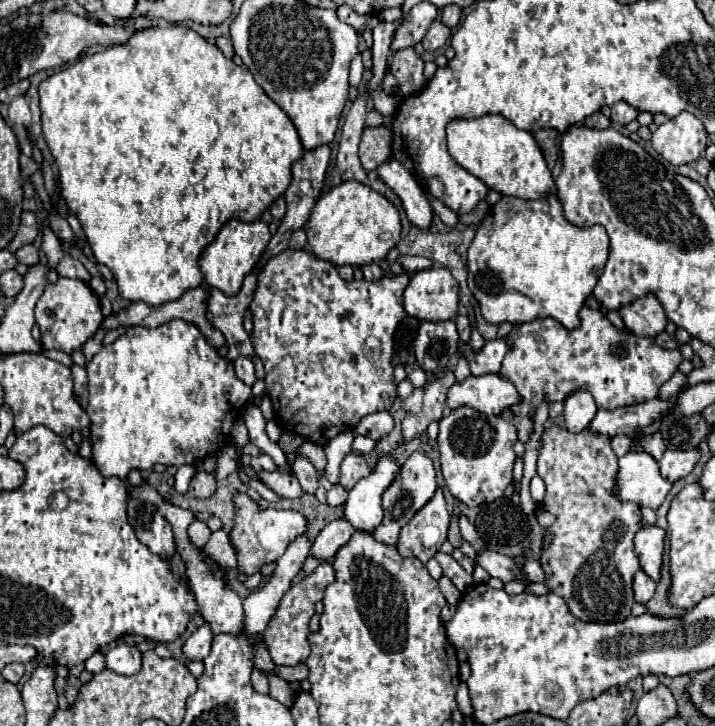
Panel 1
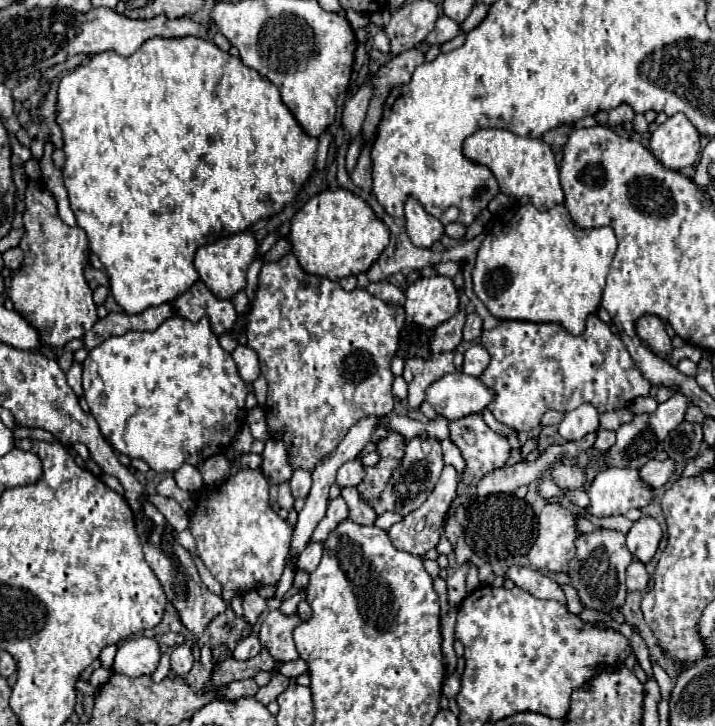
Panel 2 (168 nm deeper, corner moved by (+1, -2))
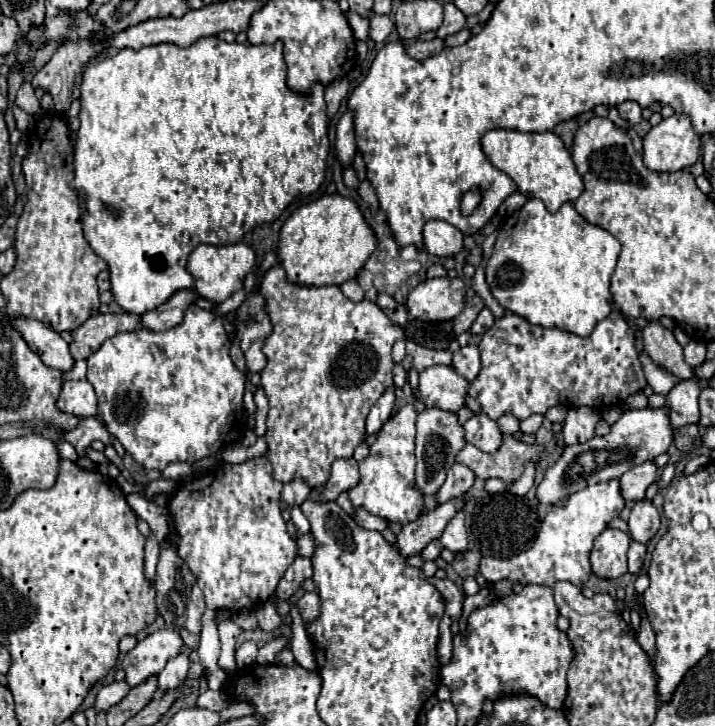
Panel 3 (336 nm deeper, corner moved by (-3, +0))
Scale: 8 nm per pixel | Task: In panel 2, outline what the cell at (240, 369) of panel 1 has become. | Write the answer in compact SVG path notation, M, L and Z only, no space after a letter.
M239 344L233 352L233 360L237 364L237 370L239 370L239 376L251 384L257 376L259 376L259 358L255 354L255 350Z

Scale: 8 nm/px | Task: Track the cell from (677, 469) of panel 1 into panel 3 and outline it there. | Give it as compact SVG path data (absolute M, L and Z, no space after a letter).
M643 462L631 468L631 472L623 474L619 480L623 484L623 496L627 496L629 502L639 502L643 500L645 490L657 480L657 466L655 462Z

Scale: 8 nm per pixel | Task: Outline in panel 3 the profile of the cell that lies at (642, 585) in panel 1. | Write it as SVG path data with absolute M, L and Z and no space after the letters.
M631 542L629 548L629 574L641 574L643 566L645 566L645 554L647 548L639 542Z

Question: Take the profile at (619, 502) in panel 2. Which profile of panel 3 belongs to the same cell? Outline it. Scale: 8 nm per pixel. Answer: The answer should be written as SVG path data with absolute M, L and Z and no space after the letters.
M617 478L609 482L591 484L571 494L563 504L555 504L549 510L549 514L541 522L541 530L531 550L525 550L507 560L483 558L479 570L489 582L511 580L511 582L521 582L523 586L527 584L553 586L553 582L567 580L575 586L581 586L591 576L589 552L593 548L593 540L605 530L605 524L609 520L621 514L625 504L627 500L621 494L621 482Z

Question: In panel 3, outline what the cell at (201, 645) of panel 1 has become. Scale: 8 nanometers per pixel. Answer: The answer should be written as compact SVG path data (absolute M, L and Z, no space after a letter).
M177 654L159 672L159 688L163 690L177 688L187 678L187 672L189 672L189 658L185 654Z

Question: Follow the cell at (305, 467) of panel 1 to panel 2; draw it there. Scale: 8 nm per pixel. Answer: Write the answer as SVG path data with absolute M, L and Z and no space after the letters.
M295 470L289 484L291 484L293 498L307 498L311 490L311 474L307 470Z

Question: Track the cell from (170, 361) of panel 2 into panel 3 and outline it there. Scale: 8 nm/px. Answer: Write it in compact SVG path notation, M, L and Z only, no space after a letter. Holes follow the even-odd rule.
M191 306L185 312L185 318L179 326L153 332L153 330L137 330L127 334L115 334L107 338L97 352L87 358L87 380L95 388L99 400L99 416L105 422L109 434L113 434L141 466L165 470L165 466L173 462L197 462L207 458L211 452L217 454L221 446L229 446L241 440L245 432L243 422L243 394L247 374L241 372L231 356L229 356L229 338L223 328L223 316L207 312L199 306ZM119 396L137 396L137 404L133 404L125 422L117 418Z

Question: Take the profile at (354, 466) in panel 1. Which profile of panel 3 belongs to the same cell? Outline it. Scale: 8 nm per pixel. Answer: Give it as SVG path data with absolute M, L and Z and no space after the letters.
M341 458L335 460L331 468L331 478L325 484L325 490L321 494L321 500L335 500L341 492L351 490L355 484L359 484L359 470L355 458Z

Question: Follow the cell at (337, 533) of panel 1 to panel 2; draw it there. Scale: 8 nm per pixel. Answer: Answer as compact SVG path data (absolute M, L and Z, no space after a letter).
M321 542L307 544L307 548L297 556L297 570L311 574L311 570L315 570L315 566L321 562L321 556L323 556L323 544Z

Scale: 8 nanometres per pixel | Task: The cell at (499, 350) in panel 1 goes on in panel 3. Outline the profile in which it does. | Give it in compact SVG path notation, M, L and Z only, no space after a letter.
M469 344L461 350L457 350L453 354L453 368L463 376L467 378L469 382L475 380L475 376L479 374L481 370L481 358L479 358L479 348L475 344Z

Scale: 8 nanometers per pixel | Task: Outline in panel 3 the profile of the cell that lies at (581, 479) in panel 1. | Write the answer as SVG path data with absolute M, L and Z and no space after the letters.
M603 530L591 550L591 572L603 580L617 580L627 572L627 550L631 538L621 530Z

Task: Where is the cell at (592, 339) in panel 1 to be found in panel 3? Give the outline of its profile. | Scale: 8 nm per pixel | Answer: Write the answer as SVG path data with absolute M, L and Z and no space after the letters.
M613 310L601 320L587 338L559 328L533 326L521 316L505 314L483 334L479 342L479 350L481 348L481 372L471 382L469 396L473 396L493 420L503 414L525 420L531 414L545 414L557 404L603 410L623 404L619 400L647 386L633 328L627 326L619 310Z

